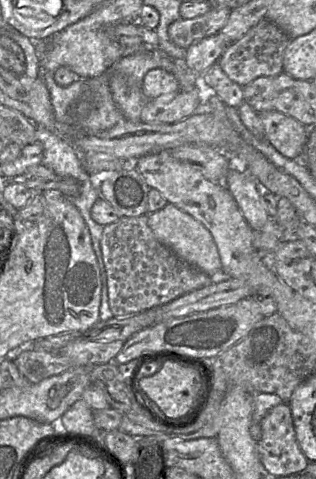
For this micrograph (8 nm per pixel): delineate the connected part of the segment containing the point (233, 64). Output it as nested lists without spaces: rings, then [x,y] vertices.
[[[264,18],[239,40],[229,44],[218,63],[225,74],[241,87],[258,77],[276,76],[283,71],[283,56],[291,38],[275,23]]]

